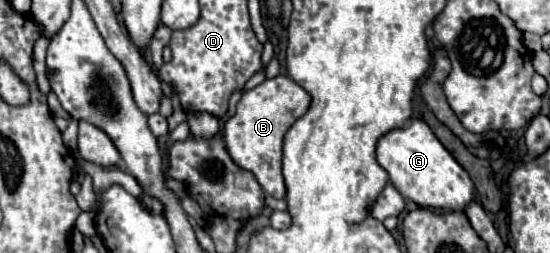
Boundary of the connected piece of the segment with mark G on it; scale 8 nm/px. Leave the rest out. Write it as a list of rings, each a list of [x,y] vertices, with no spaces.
[[[410,120],[404,128],[382,136],[376,148],[376,158],[378,164],[390,174],[390,182],[396,190],[422,208],[464,212],[472,202],[474,184],[468,172],[452,158],[452,154],[448,154],[448,150],[422,120]]]

